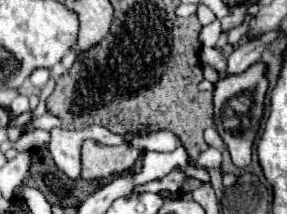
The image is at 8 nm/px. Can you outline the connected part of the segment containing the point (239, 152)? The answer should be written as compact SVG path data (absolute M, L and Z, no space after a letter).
M203 47L200 52L200 60L205 65L213 65L221 79L215 83L213 89L213 105L215 105L215 127L219 135L223 137L227 149L231 149L231 159L235 167L247 167L251 163L251 147L255 133L259 129L259 119L263 115L263 101L265 101L265 91L267 91L267 79L265 79L265 65L255 63L251 65L243 75L225 75L225 57L219 49L213 47Z

